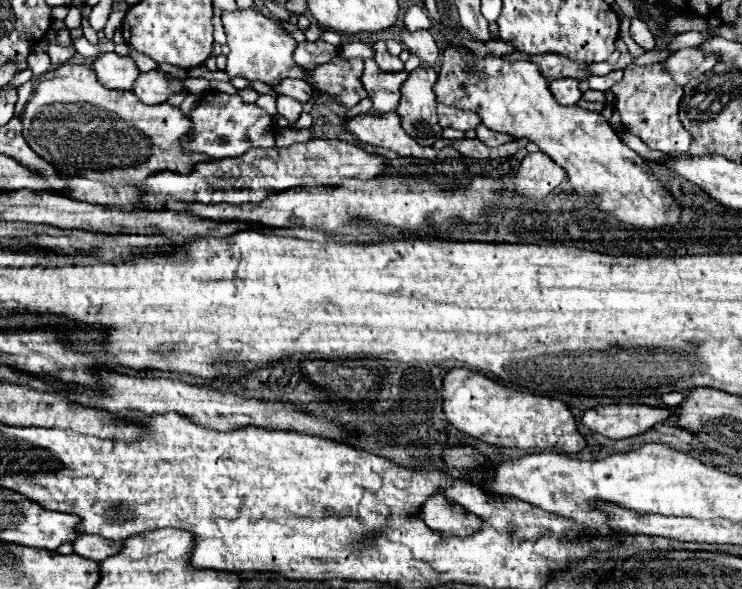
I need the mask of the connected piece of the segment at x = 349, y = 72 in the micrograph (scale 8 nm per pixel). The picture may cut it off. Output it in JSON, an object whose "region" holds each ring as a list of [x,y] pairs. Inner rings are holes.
{"region":[[[336,57],[336,63],[330,61],[326,65],[316,67],[312,73],[312,81],[314,87],[318,87],[322,93],[338,97],[342,105],[352,107],[366,97],[364,87],[360,83],[360,71],[362,59]]]}

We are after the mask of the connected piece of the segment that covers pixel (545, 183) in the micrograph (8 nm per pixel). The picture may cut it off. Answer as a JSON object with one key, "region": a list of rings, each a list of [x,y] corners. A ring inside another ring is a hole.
{"region":[[[542,151],[528,153],[514,179],[514,187],[530,199],[546,197],[554,187],[564,181],[566,173]]]}

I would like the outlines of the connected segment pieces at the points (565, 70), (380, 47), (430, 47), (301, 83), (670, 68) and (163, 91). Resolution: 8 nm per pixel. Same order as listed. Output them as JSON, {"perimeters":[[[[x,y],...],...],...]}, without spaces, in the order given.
{"perimeters":[[[[555,53],[536,55],[536,57],[526,55],[526,59],[532,59],[534,63],[538,63],[540,72],[548,82],[559,78],[574,78],[578,79],[578,81],[588,79],[586,65],[568,63],[568,58],[562,55]]],[[[374,41],[372,49],[374,49],[374,61],[380,65],[380,69],[384,69],[384,71],[402,71],[404,69],[404,63],[400,61],[400,57],[390,55],[384,41]]],[[[402,29],[402,41],[424,63],[436,65],[436,61],[440,57],[440,47],[434,41],[434,37],[432,37],[430,31],[414,31],[414,33],[408,33],[406,29]]],[[[284,79],[276,85],[270,85],[270,89],[278,95],[288,95],[300,103],[308,101],[310,95],[312,95],[312,87],[304,81],[304,79]]],[[[696,47],[680,49],[666,59],[666,71],[682,87],[686,83],[690,83],[692,79],[700,77],[702,73],[710,71],[714,65],[716,65],[716,57],[714,55],[700,55],[700,51],[696,51]]],[[[148,71],[148,73],[140,73],[140,77],[134,83],[134,93],[142,103],[148,105],[156,105],[156,103],[164,103],[168,101],[170,93],[174,91],[182,91],[184,87],[176,81],[168,81],[164,77],[164,73],[160,71]]]]}

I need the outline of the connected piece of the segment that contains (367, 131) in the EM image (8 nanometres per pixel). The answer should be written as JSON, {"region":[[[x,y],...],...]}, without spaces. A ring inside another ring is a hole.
{"region":[[[396,113],[356,115],[344,121],[344,129],[362,145],[384,147],[402,157],[414,157],[414,149],[418,149],[418,143],[400,127],[400,117]]]}

